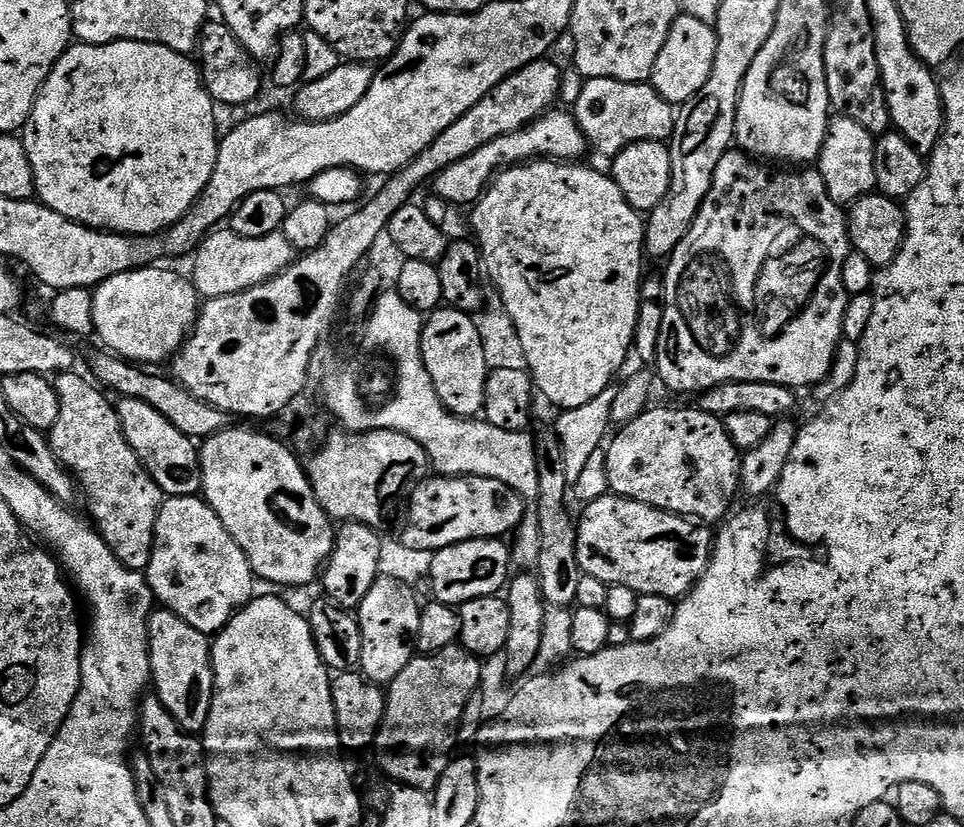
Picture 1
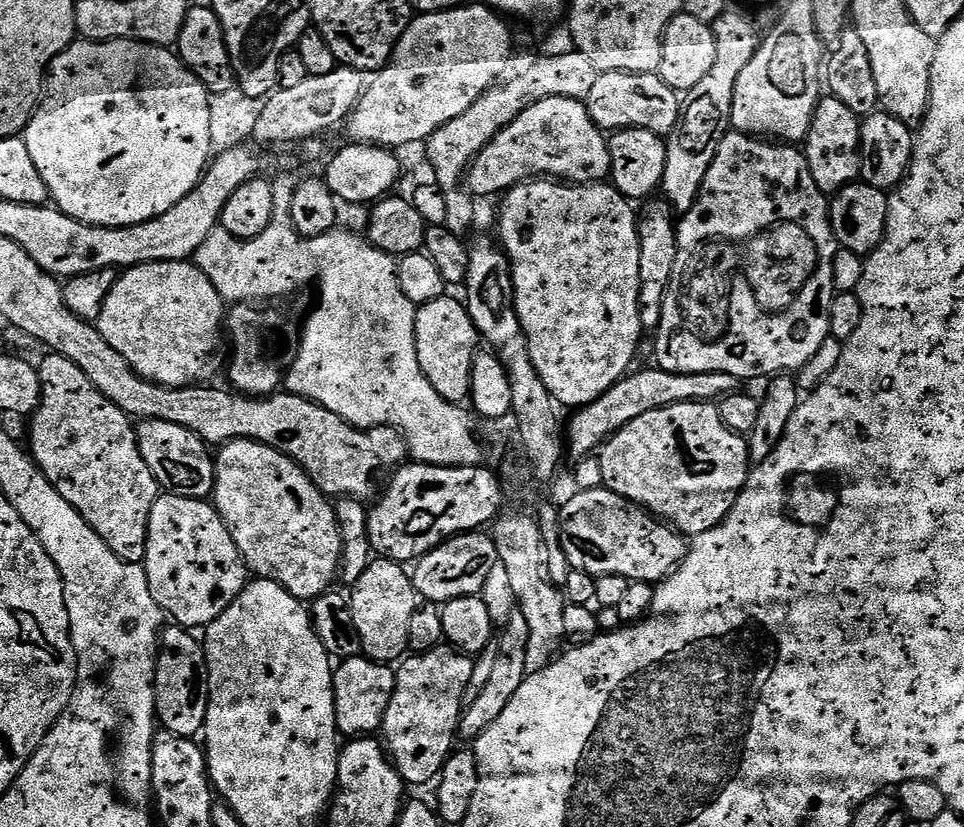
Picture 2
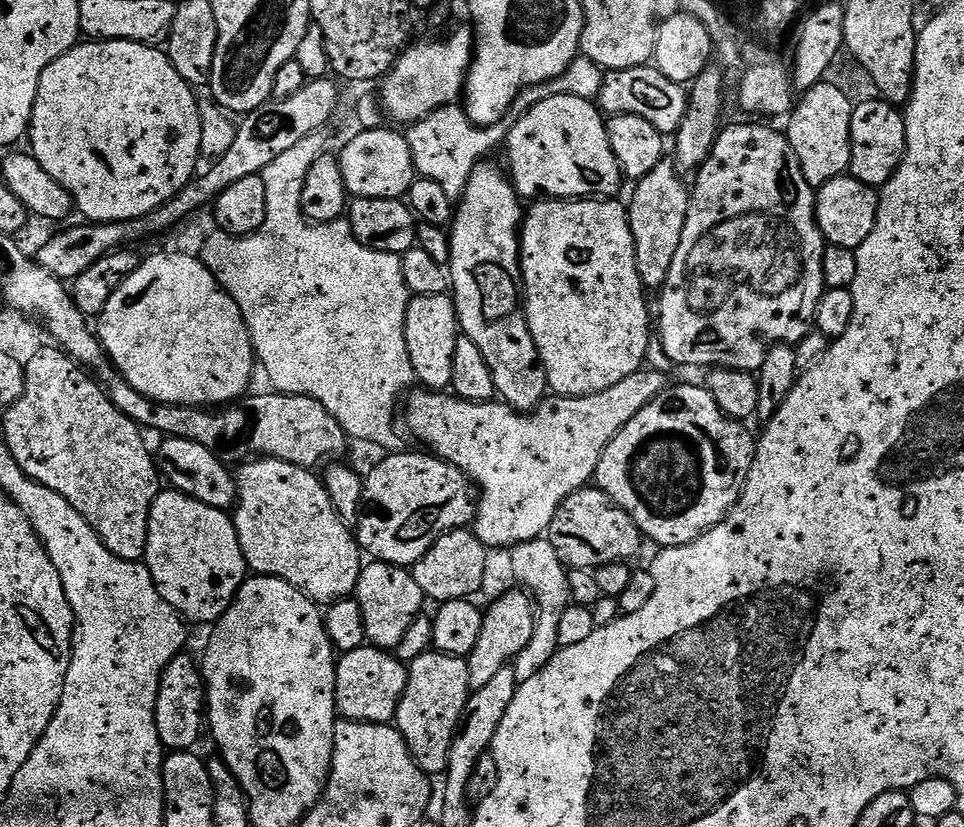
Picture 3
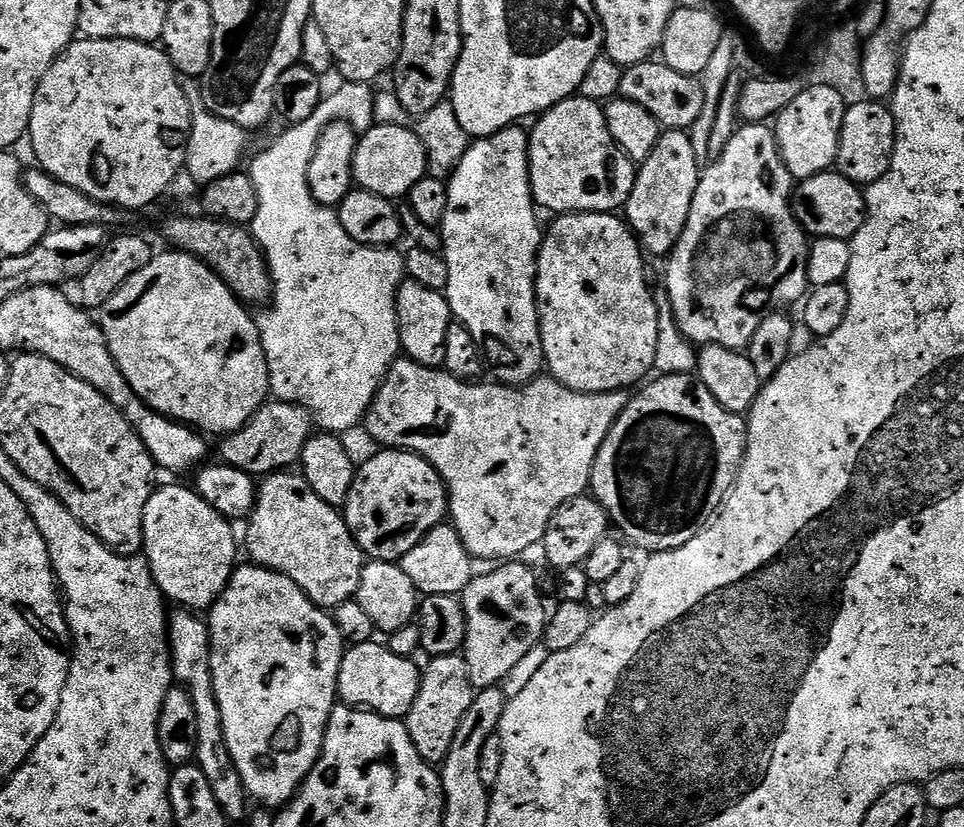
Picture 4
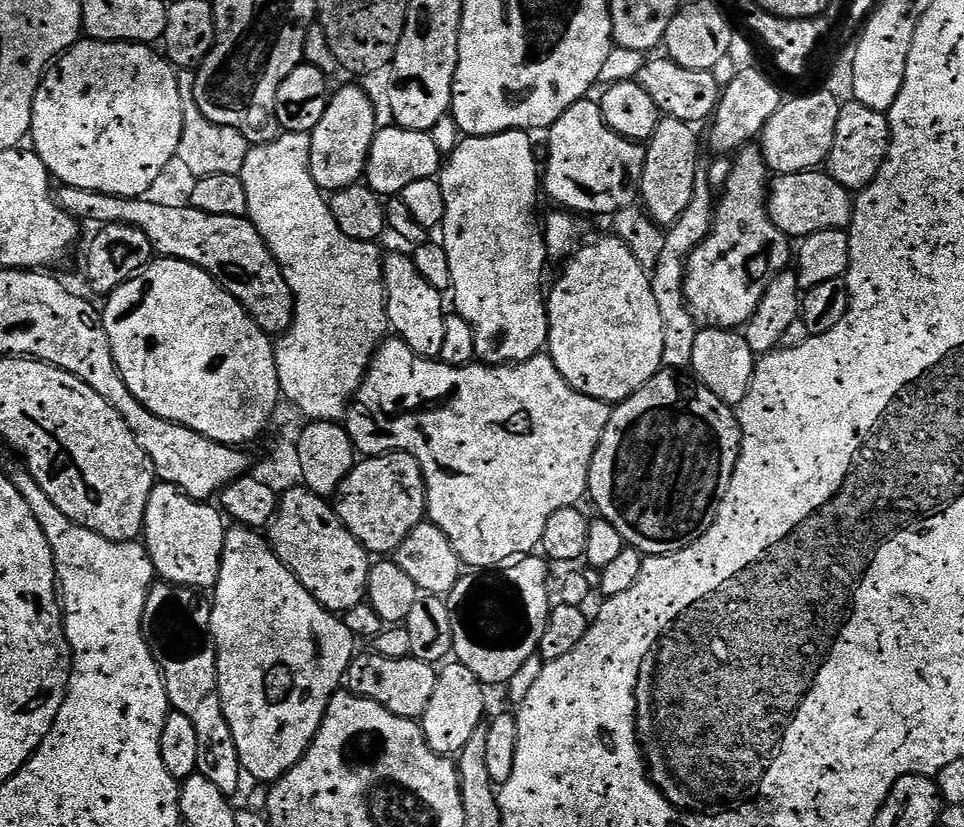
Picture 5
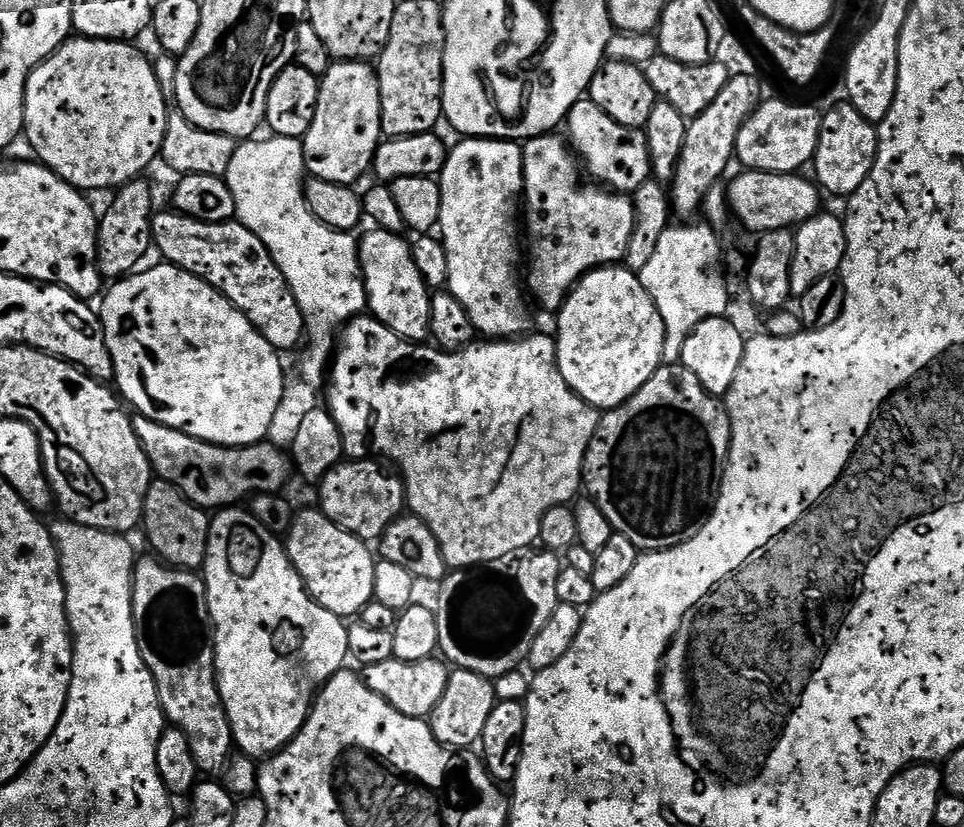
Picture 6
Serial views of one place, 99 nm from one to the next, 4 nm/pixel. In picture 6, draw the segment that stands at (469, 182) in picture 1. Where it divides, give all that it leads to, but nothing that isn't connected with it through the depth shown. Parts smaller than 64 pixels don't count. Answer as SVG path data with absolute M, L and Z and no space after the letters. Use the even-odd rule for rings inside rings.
M580 100L569 110L567 128L572 151L582 161L587 175L589 172L592 175L589 177L603 187L621 194L633 194L653 175L647 131L614 122L614 118L592 100Z

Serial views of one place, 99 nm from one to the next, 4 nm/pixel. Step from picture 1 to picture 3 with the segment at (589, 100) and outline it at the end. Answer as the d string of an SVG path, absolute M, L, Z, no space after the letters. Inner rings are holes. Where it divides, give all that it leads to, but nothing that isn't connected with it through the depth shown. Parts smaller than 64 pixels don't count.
M655 66L609 71L604 77L604 85L598 97L601 113L609 117L634 114L638 118L646 118L650 126L665 134L675 134L682 126L687 105L688 92L685 85L670 82L670 78L666 78L666 74L662 74Z

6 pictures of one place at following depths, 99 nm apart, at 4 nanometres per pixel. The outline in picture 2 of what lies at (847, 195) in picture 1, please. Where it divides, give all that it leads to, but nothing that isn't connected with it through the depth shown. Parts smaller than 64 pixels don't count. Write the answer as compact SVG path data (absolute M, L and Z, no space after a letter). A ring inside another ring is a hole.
M828 94L821 99L808 131L808 139L802 144L810 174L814 182L818 182L818 190L825 194L835 194L848 184L855 184L860 180L861 123L861 117L855 116L846 106L846 102L842 102L837 96Z

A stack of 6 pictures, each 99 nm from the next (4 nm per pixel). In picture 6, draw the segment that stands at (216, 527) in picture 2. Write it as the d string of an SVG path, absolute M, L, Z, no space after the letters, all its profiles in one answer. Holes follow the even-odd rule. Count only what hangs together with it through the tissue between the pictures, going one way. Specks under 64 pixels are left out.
M153 479L144 503L142 532L152 543L151 551L173 568L200 570L204 567L210 516L203 508L187 500L168 480Z

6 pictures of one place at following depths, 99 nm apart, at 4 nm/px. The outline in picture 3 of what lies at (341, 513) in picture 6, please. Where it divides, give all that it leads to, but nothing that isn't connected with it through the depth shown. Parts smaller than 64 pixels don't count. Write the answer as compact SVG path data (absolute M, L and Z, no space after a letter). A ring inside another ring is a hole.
M396 450L385 460L380 460L364 476L364 489L360 499L360 514L354 525L356 543L373 561L395 564L397 568L408 568L416 564L434 546L439 536L447 532L464 530L475 521L477 501L474 488L462 470L447 464L435 454L427 451L408 452Z

